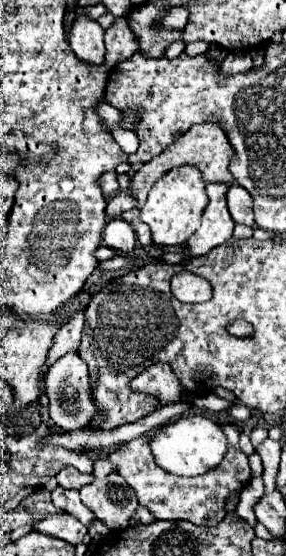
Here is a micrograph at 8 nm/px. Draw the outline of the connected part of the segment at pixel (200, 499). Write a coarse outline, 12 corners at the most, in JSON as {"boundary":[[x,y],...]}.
{"boundary":[[147,436],[109,454],[157,520],[215,526],[251,478],[229,446],[205,476],[153,462]]}

